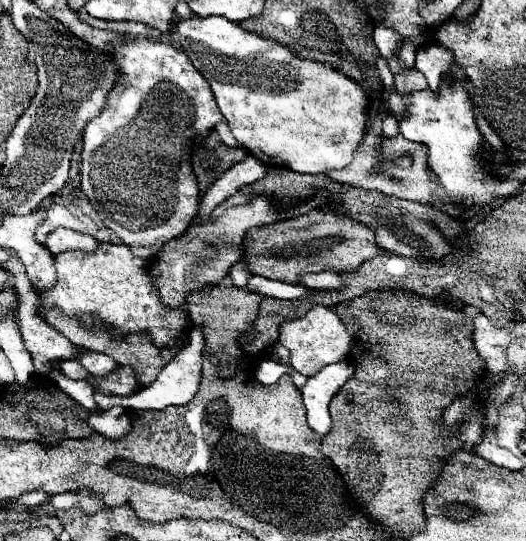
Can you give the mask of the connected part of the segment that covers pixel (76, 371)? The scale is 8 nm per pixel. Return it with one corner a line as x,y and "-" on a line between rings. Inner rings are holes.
62,361
62,375
68,379
88,379
90,373
82,367
80,361

